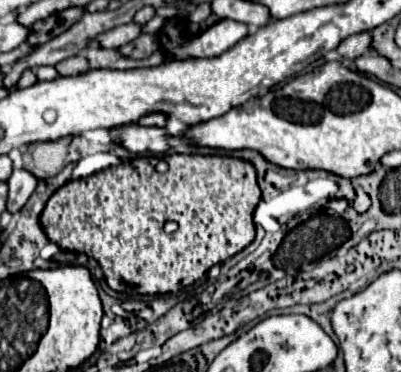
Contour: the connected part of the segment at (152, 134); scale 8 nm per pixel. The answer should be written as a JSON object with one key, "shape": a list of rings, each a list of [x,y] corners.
{"shape":[[[128,123],[108,129],[112,143],[124,147],[130,153],[166,153],[168,151],[168,133],[158,127],[142,127],[138,123]]]}

